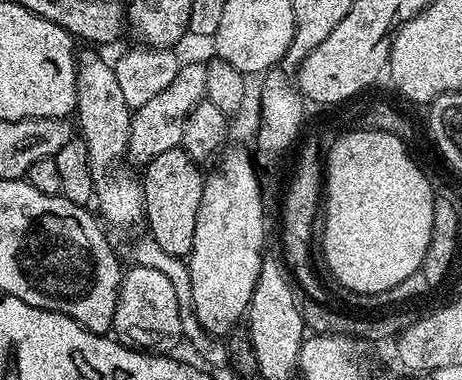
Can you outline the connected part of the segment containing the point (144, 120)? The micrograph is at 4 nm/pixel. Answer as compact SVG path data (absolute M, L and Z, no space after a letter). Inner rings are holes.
M180 64L177 79L173 79L173 83L169 83L161 95L149 99L145 107L132 112L127 157L135 160L139 167L145 167L157 155L161 155L161 151L180 148L183 143L183 125L193 107L197 107L197 103L204 100L206 95L204 66Z

